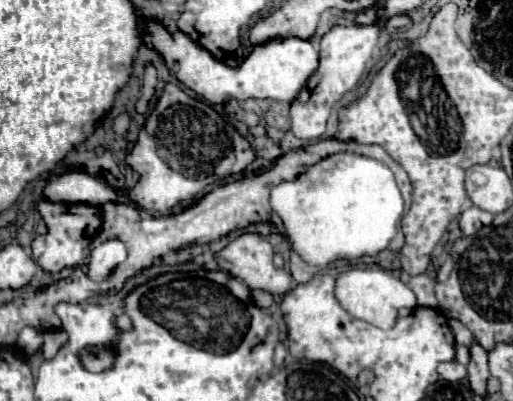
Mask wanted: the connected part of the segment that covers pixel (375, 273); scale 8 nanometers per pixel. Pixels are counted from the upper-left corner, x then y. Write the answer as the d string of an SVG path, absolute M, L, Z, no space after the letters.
M370 266L370 268L354 268L348 272L342 272L336 280L336 298L348 310L354 318L360 318L368 324L374 324L378 328L392 328L398 318L400 308L414 308L416 296L414 292L402 284L400 278L396 278L392 272Z

